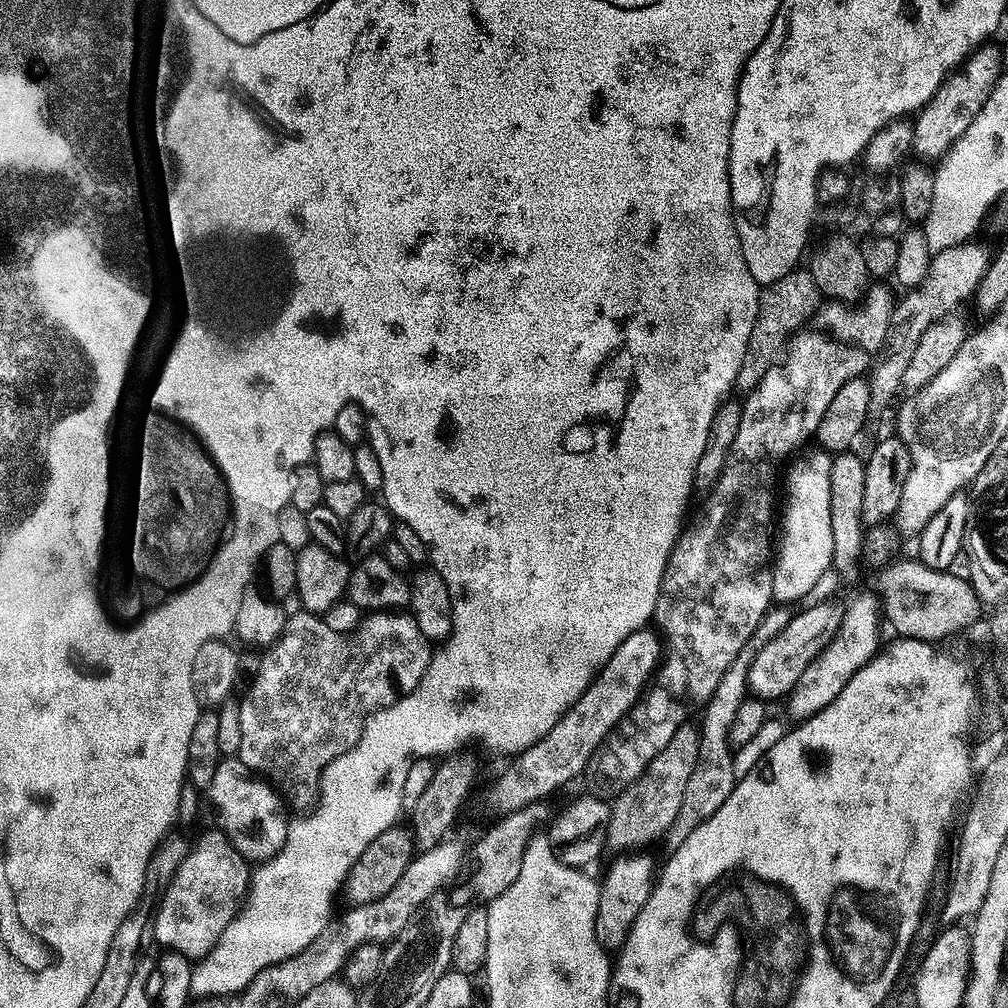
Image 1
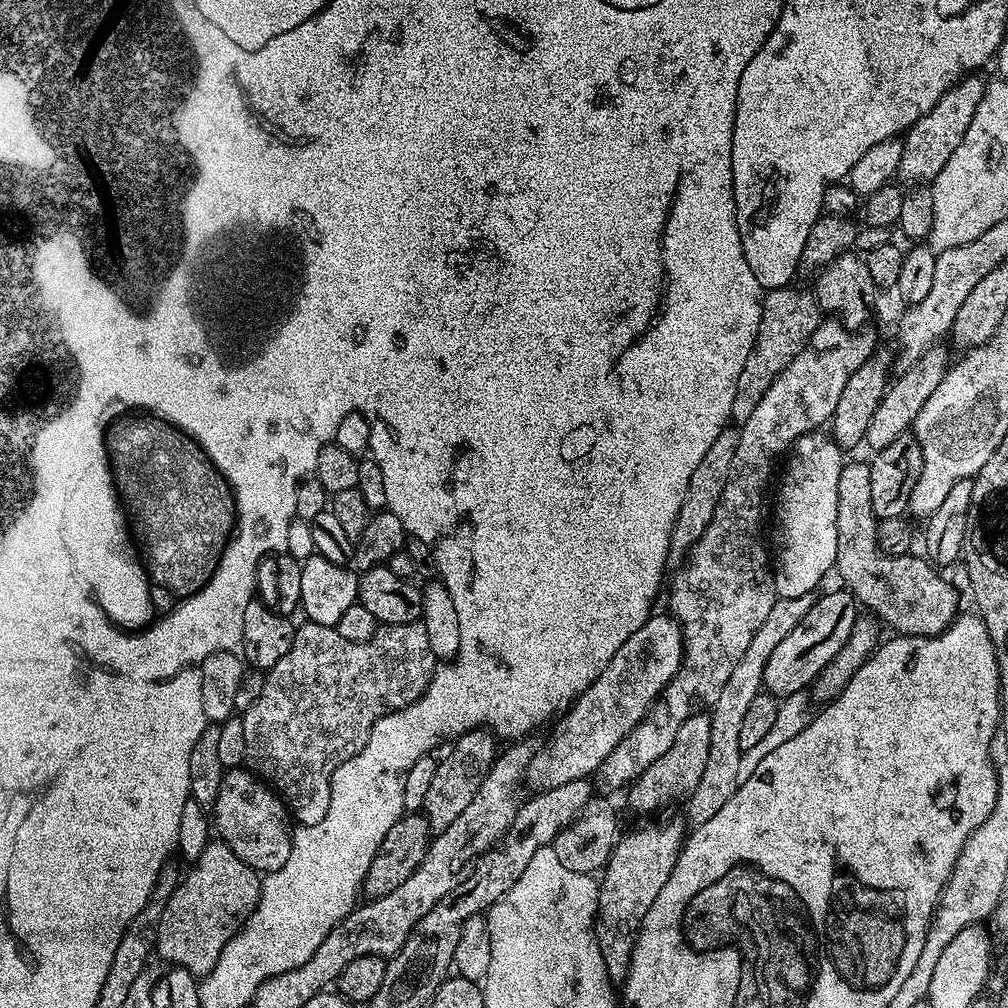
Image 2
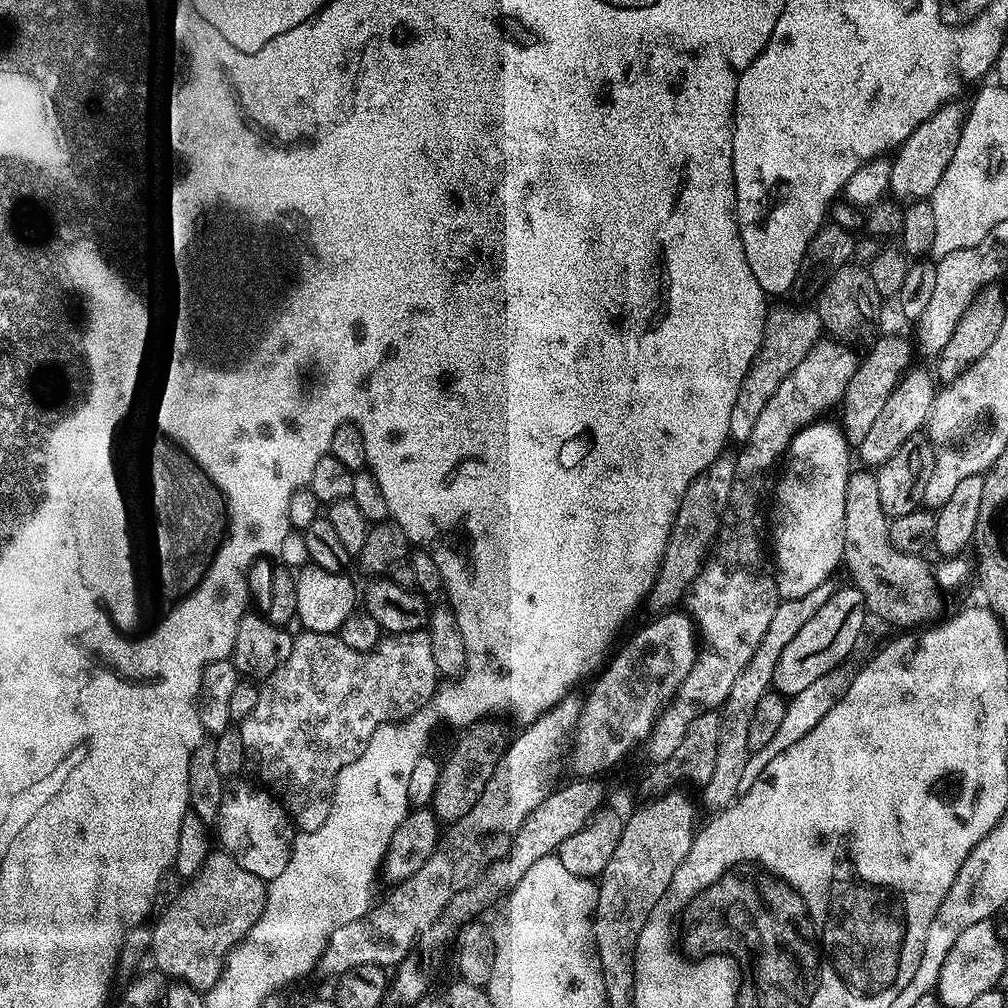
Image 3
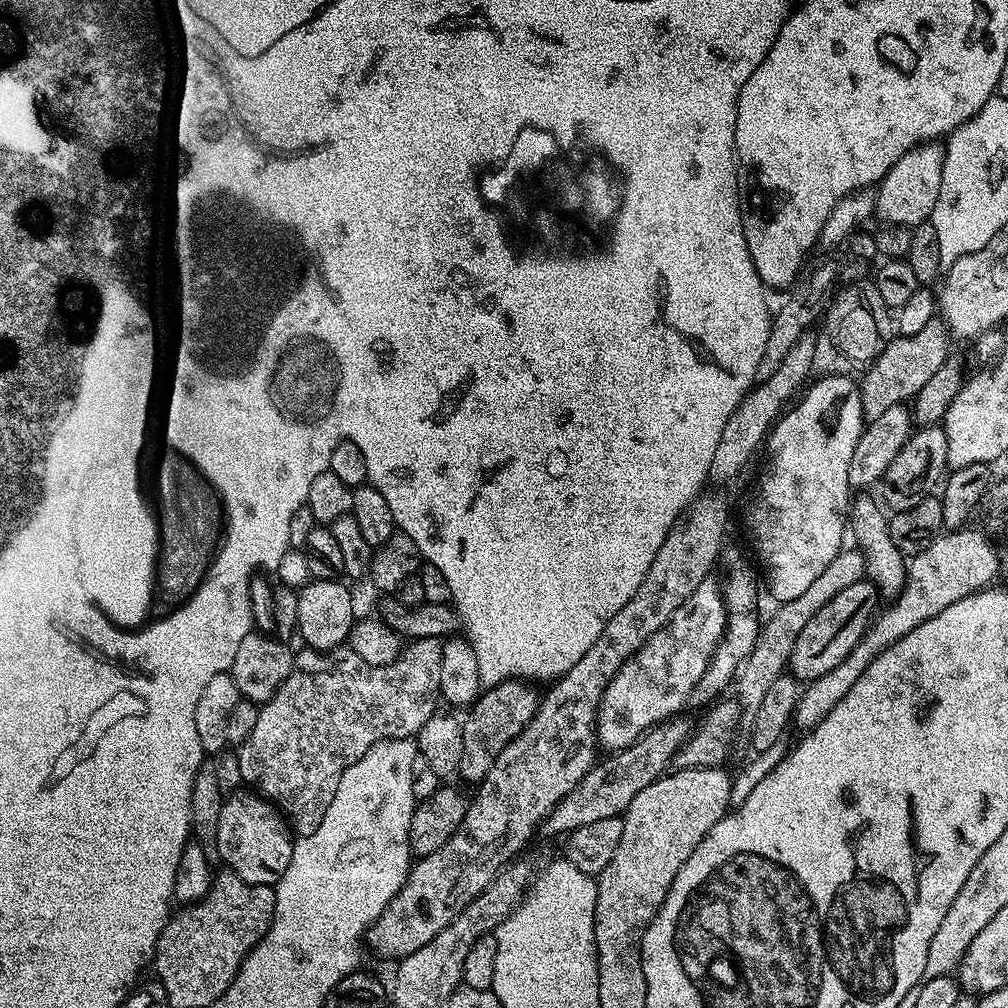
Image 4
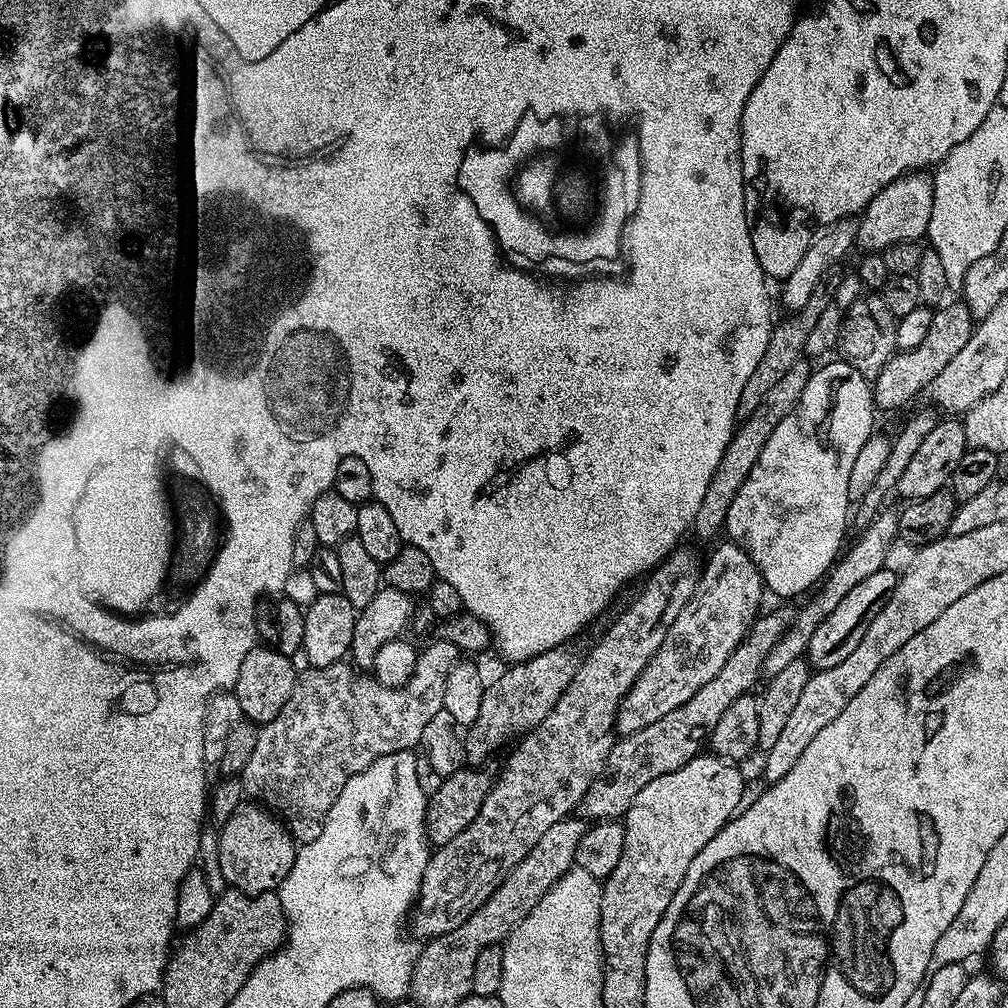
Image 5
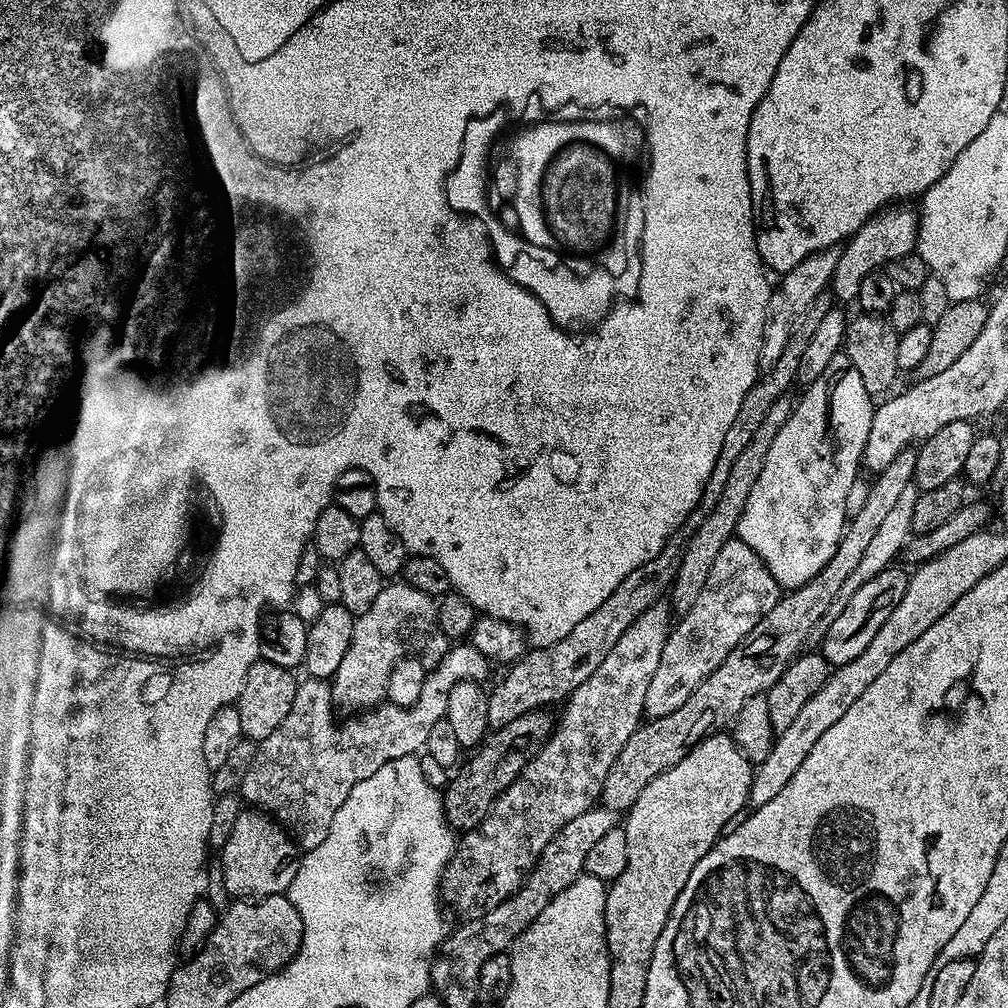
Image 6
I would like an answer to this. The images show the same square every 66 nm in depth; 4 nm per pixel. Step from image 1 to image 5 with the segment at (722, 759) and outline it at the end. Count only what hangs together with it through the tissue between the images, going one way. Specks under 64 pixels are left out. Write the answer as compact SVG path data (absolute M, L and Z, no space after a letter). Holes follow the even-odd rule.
M881 511L880 515L859 533L860 537L857 538L856 542L852 546L850 544L843 555L829 568L827 576L815 589L814 595L816 597L797 614L796 620L794 616L794 623L784 631L784 637L774 646L774 650L770 650L770 654L766 654L763 671L765 677L786 670L786 666L790 666L790 662L801 659L808 651L810 634L814 634L814 630L818 630L818 626L832 613L834 606L838 606L838 602L842 602L842 598L846 598L846 594L850 594L850 590L854 590L854 586L858 586L858 582L870 578L870 574L885 567L887 560L884 559L888 556L888 547L891 546L892 539L897 539L899 530L897 513L888 511Z

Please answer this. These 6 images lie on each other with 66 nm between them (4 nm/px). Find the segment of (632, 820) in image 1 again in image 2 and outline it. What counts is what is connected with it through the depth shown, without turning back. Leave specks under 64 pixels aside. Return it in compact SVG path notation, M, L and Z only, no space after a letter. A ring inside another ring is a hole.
M707 711L694 714L682 722L677 737L674 738L674 746L662 754L650 766L631 781L628 792L628 804L636 812L656 812L659 808L667 806L671 800L683 797L692 791L692 788L702 778L702 770L706 770L706 762L710 758L710 722L711 715Z

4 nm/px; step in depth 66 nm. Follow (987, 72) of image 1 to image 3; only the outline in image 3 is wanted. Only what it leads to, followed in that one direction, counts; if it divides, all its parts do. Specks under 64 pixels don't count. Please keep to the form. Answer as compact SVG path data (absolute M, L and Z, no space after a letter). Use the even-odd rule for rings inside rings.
M956 104L947 105L937 111L931 119L922 122L906 142L895 149L891 157L892 169L888 183L891 195L897 201L927 201L932 192L942 182L942 174L946 174L946 166L950 166L950 158L954 158L954 150L958 150L958 138L966 119L965 109Z

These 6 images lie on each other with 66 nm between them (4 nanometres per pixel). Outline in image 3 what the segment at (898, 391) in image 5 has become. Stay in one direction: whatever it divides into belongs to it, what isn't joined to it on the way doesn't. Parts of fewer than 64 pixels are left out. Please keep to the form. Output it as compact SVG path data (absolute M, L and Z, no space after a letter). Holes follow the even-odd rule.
M882 336L871 343L872 348L868 354L857 363L843 395L842 406L845 408L842 427L849 445L854 448L864 441L890 394L910 368L908 366L912 360L911 344L902 336Z

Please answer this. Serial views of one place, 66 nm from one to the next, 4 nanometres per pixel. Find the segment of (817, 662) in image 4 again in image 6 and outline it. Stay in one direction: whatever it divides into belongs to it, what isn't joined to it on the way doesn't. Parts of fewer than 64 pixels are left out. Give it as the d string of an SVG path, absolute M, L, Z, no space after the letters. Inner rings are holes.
M896 567L884 568L877 576L870 578L870 582L860 587L854 598L850 598L850 602L846 602L846 606L831 617L832 625L825 630L824 641L818 645L820 655L829 665L854 662L854 658L858 658L858 654L862 654L862 650L870 646L870 641L874 638L874 634L878 634L882 622L886 622L886 618L892 613L892 608L906 592L909 573L903 567L900 567L901 569Z

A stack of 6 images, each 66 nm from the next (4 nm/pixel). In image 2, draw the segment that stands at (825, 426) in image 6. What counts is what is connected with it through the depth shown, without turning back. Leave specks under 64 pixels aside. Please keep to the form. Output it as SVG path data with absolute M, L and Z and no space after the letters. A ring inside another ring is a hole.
M815 430L799 436L787 457L788 469L780 480L780 501L776 516L780 519L780 569L775 569L776 595L779 599L802 598L807 592L815 593L816 587L836 566L838 554L838 480L846 463L845 453L831 435Z

